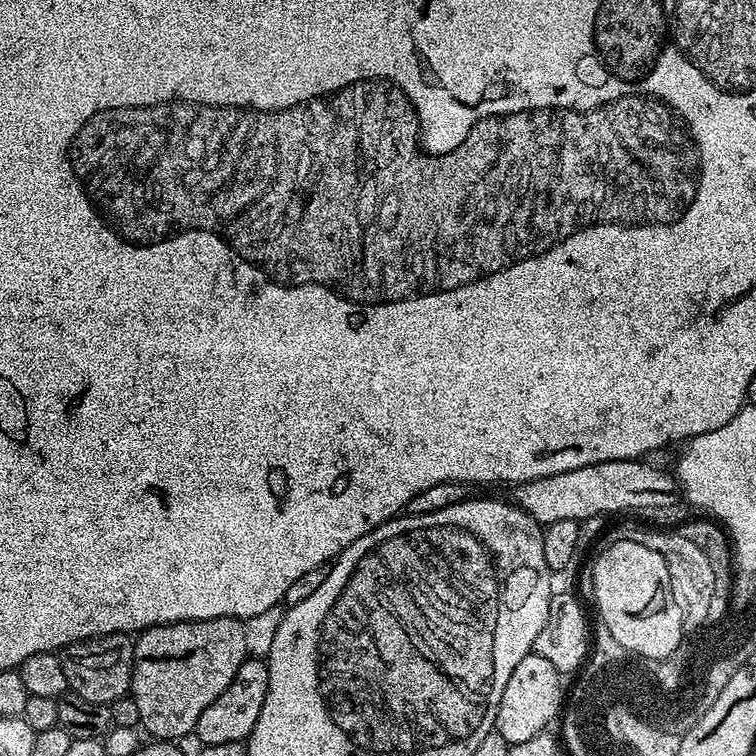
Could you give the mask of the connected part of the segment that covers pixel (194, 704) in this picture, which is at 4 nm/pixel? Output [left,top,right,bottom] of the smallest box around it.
[130,616,249,742]

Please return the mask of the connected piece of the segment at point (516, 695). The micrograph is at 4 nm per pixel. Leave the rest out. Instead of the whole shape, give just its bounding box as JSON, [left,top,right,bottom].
[495,650,566,744]

